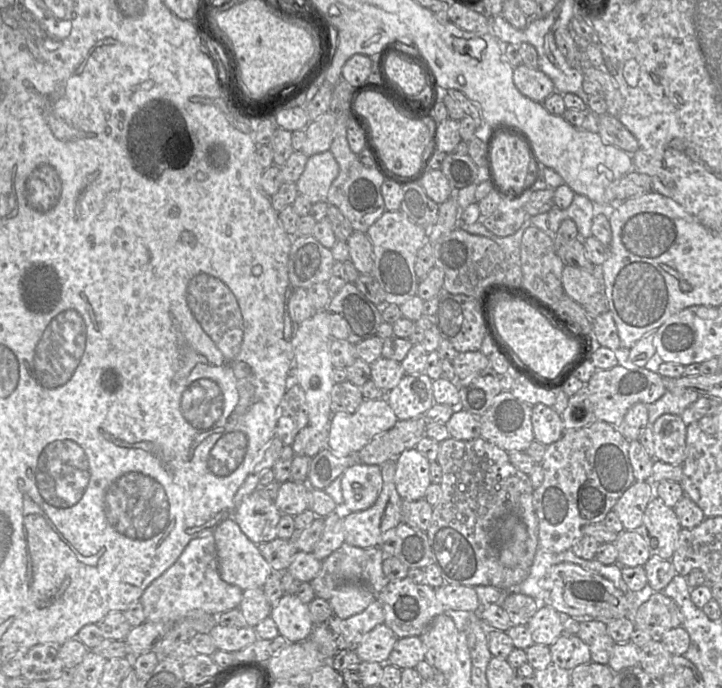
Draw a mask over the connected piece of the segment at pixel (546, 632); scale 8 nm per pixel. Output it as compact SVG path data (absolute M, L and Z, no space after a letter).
M541 605L527 623L535 644L551 646L564 634L562 618L553 608Z

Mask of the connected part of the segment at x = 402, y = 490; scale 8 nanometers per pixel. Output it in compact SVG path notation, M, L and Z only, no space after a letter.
M415 448L403 451L396 459L394 483L404 501L424 499L432 483L430 461Z

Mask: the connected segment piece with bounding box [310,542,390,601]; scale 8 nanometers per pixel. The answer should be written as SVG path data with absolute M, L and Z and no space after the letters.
M344 542L321 562L318 574L310 581L315 596L329 601L334 590L341 585L361 585L378 595L390 581L382 570L384 557L380 547L360 548Z

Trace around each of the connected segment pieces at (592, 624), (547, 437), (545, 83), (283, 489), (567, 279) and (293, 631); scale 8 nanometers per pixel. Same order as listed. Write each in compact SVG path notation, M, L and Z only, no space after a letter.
M581 621L577 636L588 645L591 661L599 664L608 664L609 656L615 642L607 632L605 621Z
M543 404L532 407L531 421L534 439L545 446L558 441L565 432L559 414Z
M527 66L514 67L513 82L523 96L535 102L542 102L555 92L554 84L547 75Z
M287 480L280 484L274 504L281 514L296 516L310 510L310 493L305 484Z
M565 265L562 286L567 296L582 306L585 305L590 297L603 291L601 266L583 269Z
M284 594L276 604L272 604L269 617L275 622L279 636L288 643L309 639L315 626L309 613L308 604L302 603L295 594Z

